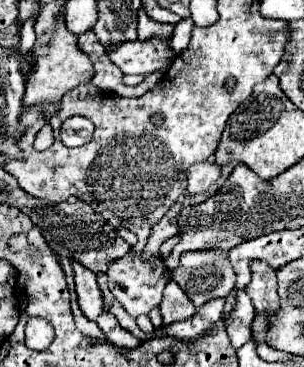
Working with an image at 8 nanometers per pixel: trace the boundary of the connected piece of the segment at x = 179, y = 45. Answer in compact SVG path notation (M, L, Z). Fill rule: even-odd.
M185 19L185 21L179 21L173 29L173 37L171 37L171 47L181 53L187 49L189 45L189 39L191 39L191 31L193 31L193 19Z

